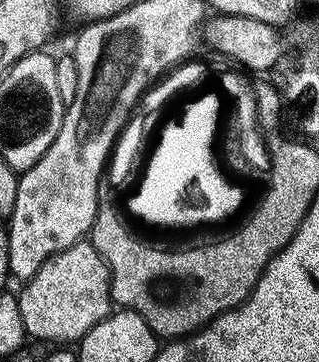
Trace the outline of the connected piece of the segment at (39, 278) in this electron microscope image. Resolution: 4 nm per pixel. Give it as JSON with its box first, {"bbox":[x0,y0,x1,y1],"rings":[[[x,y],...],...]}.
{"bbox":[18,241,114,345],"rings":[[[88,241],[70,245],[59,251],[54,257],[47,259],[42,265],[42,269],[38,269],[38,273],[34,273],[34,277],[27,279],[21,286],[24,288],[18,291],[20,316],[25,336],[29,340],[45,339],[46,342],[52,343],[48,345],[72,345],[86,333],[90,333],[90,329],[94,329],[94,325],[98,325],[98,321],[102,321],[112,314],[114,310],[112,272],[109,260],[105,256],[103,259],[100,254],[101,252]]]}

